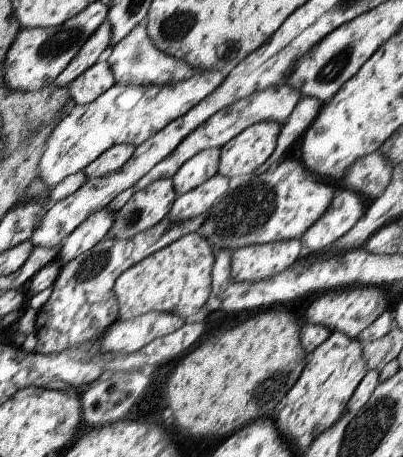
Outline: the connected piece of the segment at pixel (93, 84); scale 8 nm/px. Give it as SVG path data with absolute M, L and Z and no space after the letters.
M97 61L69 83L68 87L74 103L85 105L95 101L115 83L107 61Z

